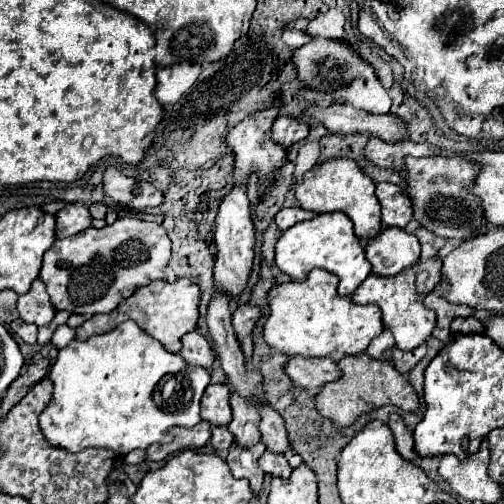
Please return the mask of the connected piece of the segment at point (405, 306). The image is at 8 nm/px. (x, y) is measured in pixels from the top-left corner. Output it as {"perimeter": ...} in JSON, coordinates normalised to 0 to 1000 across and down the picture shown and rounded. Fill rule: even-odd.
{"perimeter":[[[859,510],[847,518],[827,522],[823,530],[812,530],[812,538],[800,538],[792,554],[764,554],[748,546],[732,546],[696,585],[700,601],[740,601],[760,617],[760,645],[780,661],[784,681],[796,696],[819,696],[827,692],[863,653],[863,625],[859,617],[839,609],[839,589],[863,573],[863,565],[875,554],[875,510]],[[847,538],[843,558],[843,581],[827,581],[823,554],[831,542]]]}

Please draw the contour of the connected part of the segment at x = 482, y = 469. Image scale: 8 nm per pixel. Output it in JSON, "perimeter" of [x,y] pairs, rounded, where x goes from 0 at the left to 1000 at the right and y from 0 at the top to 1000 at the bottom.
{"perimeter":[[[954,879],[942,903],[911,915],[903,903],[879,903],[871,919],[871,946],[891,958],[899,978],[927,994],[986,998],[994,990],[994,966],[966,946],[970,883]]]}

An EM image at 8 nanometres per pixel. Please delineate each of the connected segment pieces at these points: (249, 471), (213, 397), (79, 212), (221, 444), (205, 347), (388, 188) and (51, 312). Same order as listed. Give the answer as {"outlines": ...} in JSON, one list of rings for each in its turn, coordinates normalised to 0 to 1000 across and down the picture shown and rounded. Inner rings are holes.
{"outlines":[[[[522,879],[502,883],[498,891],[482,891],[482,887],[458,887],[454,903],[450,903],[450,923],[462,938],[462,946],[482,946],[494,950],[502,982],[510,986],[522,962],[522,946],[526,938],[518,935],[518,927],[510,923],[510,907],[526,895]]],[[[415,764],[399,792],[399,831],[419,843],[454,843],[458,839],[458,804],[454,804],[454,768],[450,764]]],[[[133,403],[109,423],[109,466],[113,474],[145,470],[181,446],[177,415],[165,403]]],[[[423,847],[419,855],[419,875],[415,875],[427,895],[438,895],[438,891],[454,891],[462,883],[462,863],[454,859],[450,847]]],[[[375,657],[359,669],[359,696],[355,704],[375,720],[375,724],[391,724],[391,728],[407,728],[415,732],[423,712],[427,712],[427,700],[419,692],[419,685],[411,681],[411,673],[391,661],[391,657]]],[[[752,363],[744,375],[744,387],[756,403],[760,442],[768,450],[796,450],[800,454],[815,438],[815,427],[819,427],[815,399],[792,367]]],[[[77,550],[62,562],[58,581],[38,589],[34,613],[46,637],[69,645],[93,645],[109,629],[109,609],[89,577],[89,562]]]]}

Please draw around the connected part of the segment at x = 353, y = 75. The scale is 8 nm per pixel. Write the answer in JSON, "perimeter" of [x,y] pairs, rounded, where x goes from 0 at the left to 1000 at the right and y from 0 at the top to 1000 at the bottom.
{"perimeter":[[[621,73],[613,85],[605,85],[601,93],[581,101],[577,113],[585,137],[589,137],[589,157],[605,169],[605,177],[621,177],[621,181],[641,181],[641,185],[665,185],[669,177],[688,173],[696,161],[720,153],[724,141],[724,117],[708,105],[708,97],[700,97],[688,85],[673,85],[649,73]]]}

